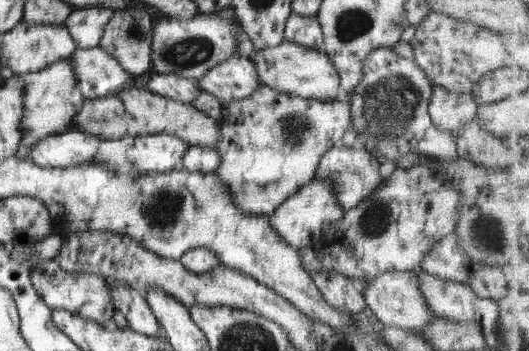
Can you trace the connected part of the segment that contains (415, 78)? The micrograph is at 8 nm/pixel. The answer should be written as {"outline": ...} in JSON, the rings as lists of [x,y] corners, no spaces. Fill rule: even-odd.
{"outline":[[[382,47],[372,51],[364,62],[364,78],[352,90],[352,96],[347,98],[350,104],[350,117],[359,137],[369,139],[377,148],[381,162],[393,162],[409,152],[419,155],[429,155],[450,162],[457,156],[456,138],[458,134],[438,129],[433,124],[428,113],[428,102],[433,92],[433,84],[427,78],[425,71],[411,59],[398,56],[393,47]]]}

